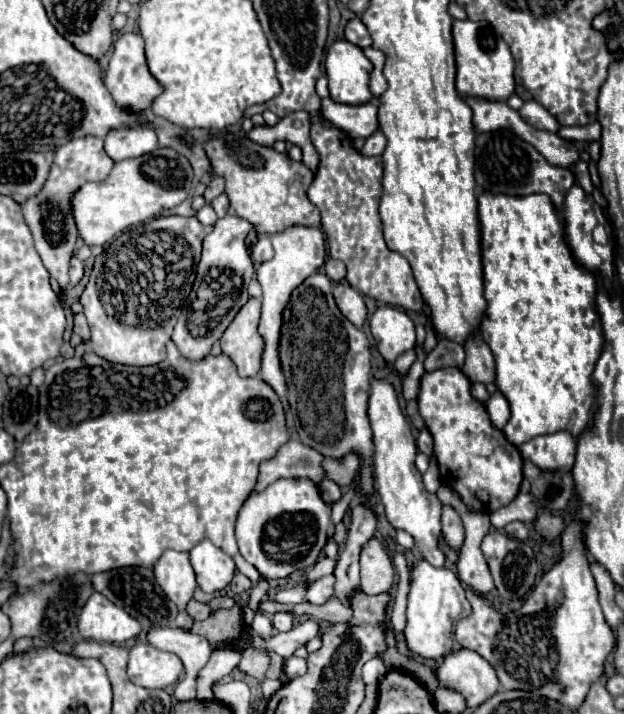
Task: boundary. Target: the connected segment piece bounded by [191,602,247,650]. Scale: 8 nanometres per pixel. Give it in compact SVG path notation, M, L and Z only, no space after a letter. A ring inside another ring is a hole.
M239 602L229 610L213 612L207 620L195 622L191 628L193 634L205 636L213 650L219 646L233 646L243 636L245 630L247 626L243 622L243 612Z

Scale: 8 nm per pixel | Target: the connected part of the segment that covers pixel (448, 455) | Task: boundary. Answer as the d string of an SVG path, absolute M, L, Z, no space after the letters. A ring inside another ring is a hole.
M441 368L421 378L419 414L433 436L441 482L449 486L471 512L493 512L507 506L523 480L523 458L501 430L497 430L485 406L469 392L469 378L459 368ZM473 496L473 500L471 500Z

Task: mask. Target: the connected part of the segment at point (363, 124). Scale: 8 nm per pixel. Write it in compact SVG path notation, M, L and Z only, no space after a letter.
M327 97L323 98L321 114L325 120L329 120L333 126L345 130L353 138L367 138L375 130L379 130L377 108L373 104L347 106L347 104L337 104Z

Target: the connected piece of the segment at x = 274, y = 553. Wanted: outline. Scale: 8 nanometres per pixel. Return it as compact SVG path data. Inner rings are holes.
M281 478L261 492L253 492L237 518L237 544L241 556L267 580L281 580L297 570L309 570L333 536L331 506L319 496L317 486L303 478Z

